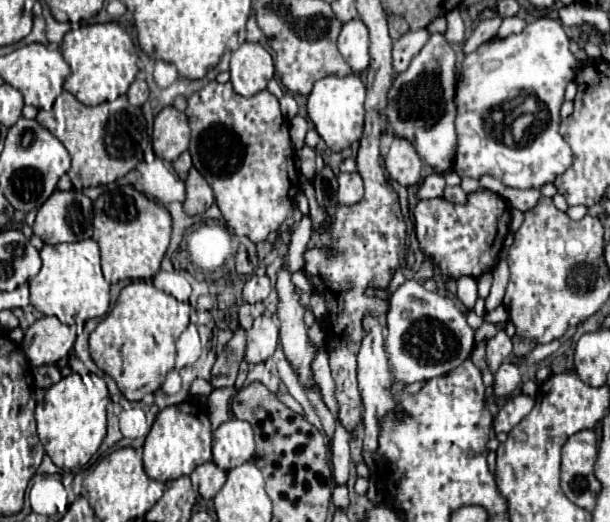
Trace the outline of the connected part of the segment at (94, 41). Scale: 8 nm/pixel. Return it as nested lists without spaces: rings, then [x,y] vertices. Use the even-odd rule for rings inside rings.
[[[94,23],[81,25],[64,35],[60,51],[70,65],[70,75],[64,81],[64,89],[70,91],[84,105],[100,105],[124,95],[138,73],[138,55],[130,35],[118,23]]]

